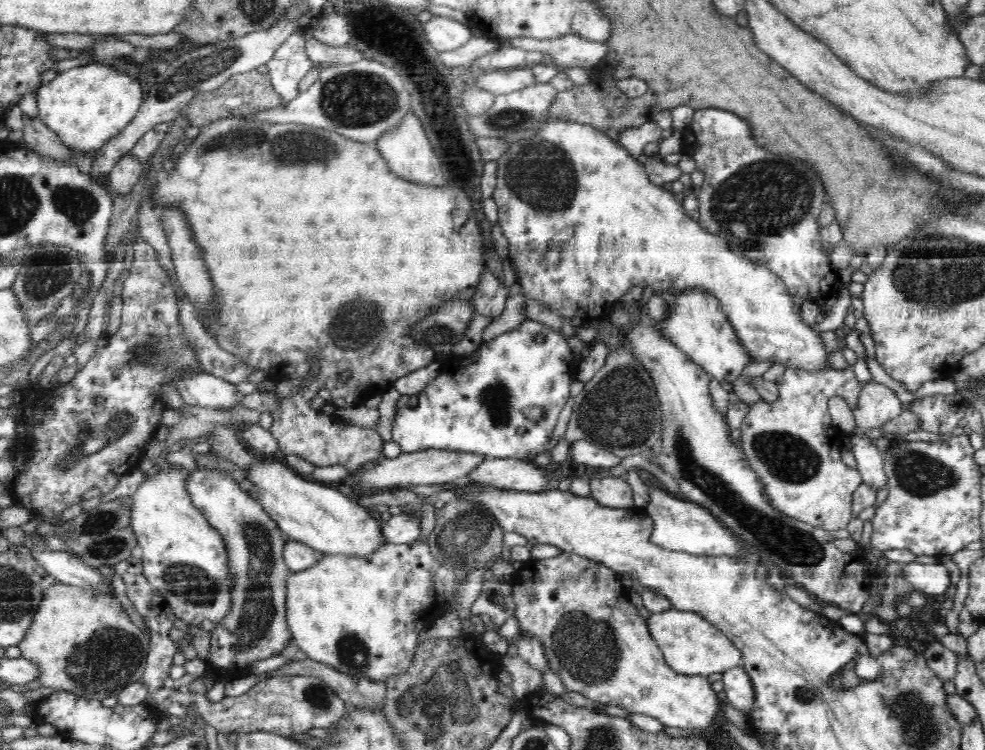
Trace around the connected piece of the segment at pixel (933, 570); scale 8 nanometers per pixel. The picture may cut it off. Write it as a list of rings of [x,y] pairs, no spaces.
[[[913,560],[902,564],[902,575],[913,587],[927,595],[941,598],[951,585],[946,566],[940,561],[934,564],[921,564]]]

